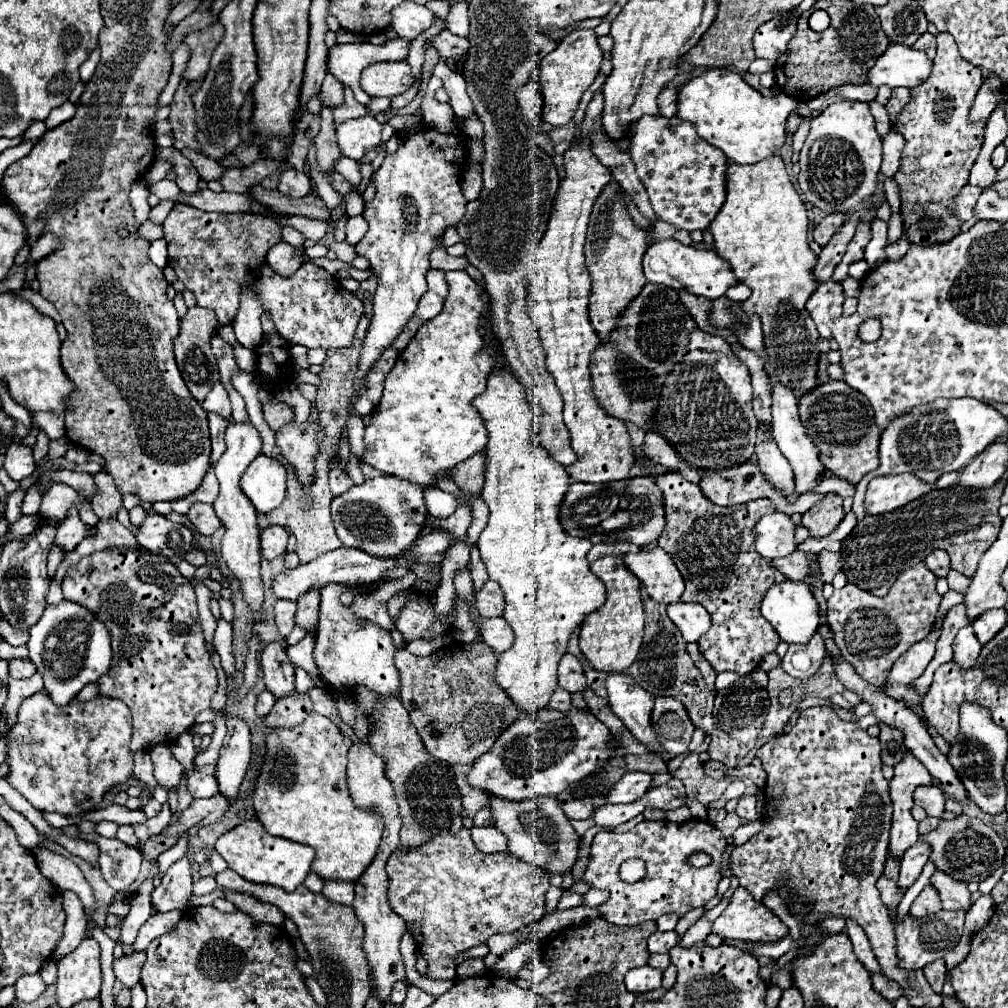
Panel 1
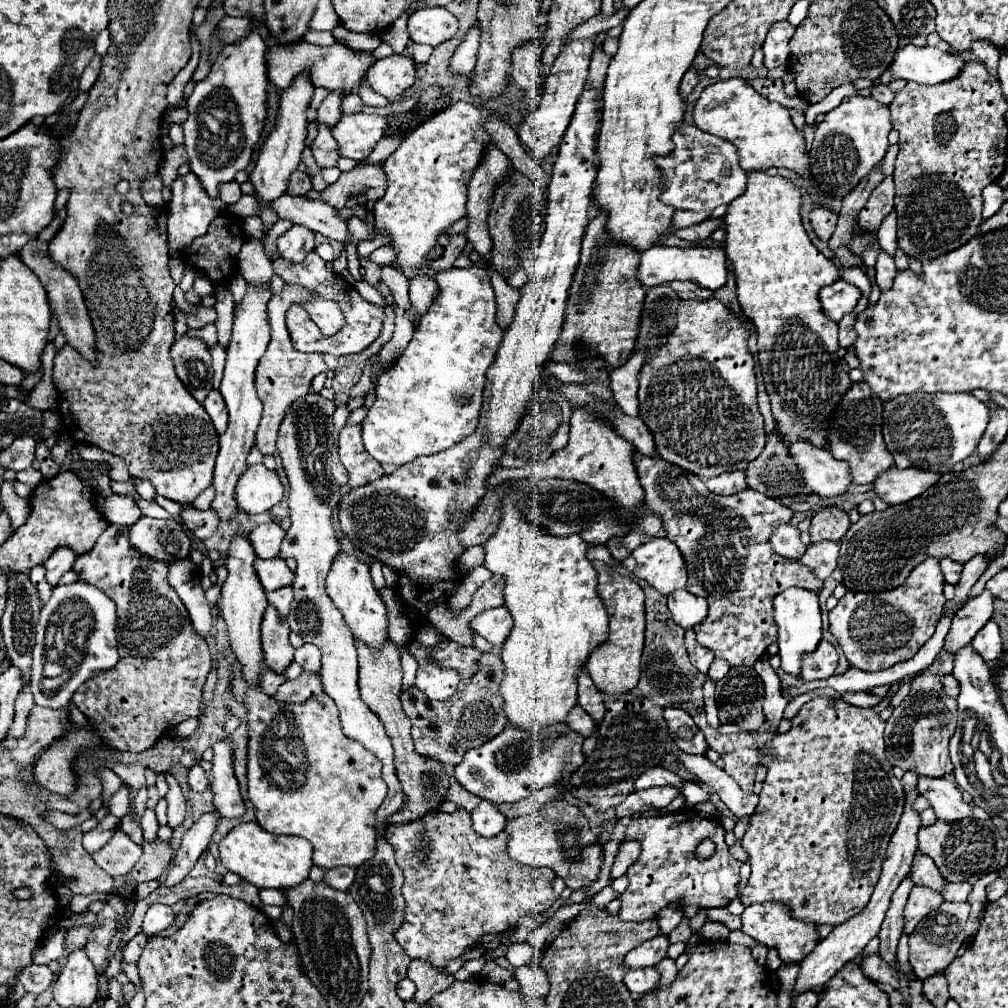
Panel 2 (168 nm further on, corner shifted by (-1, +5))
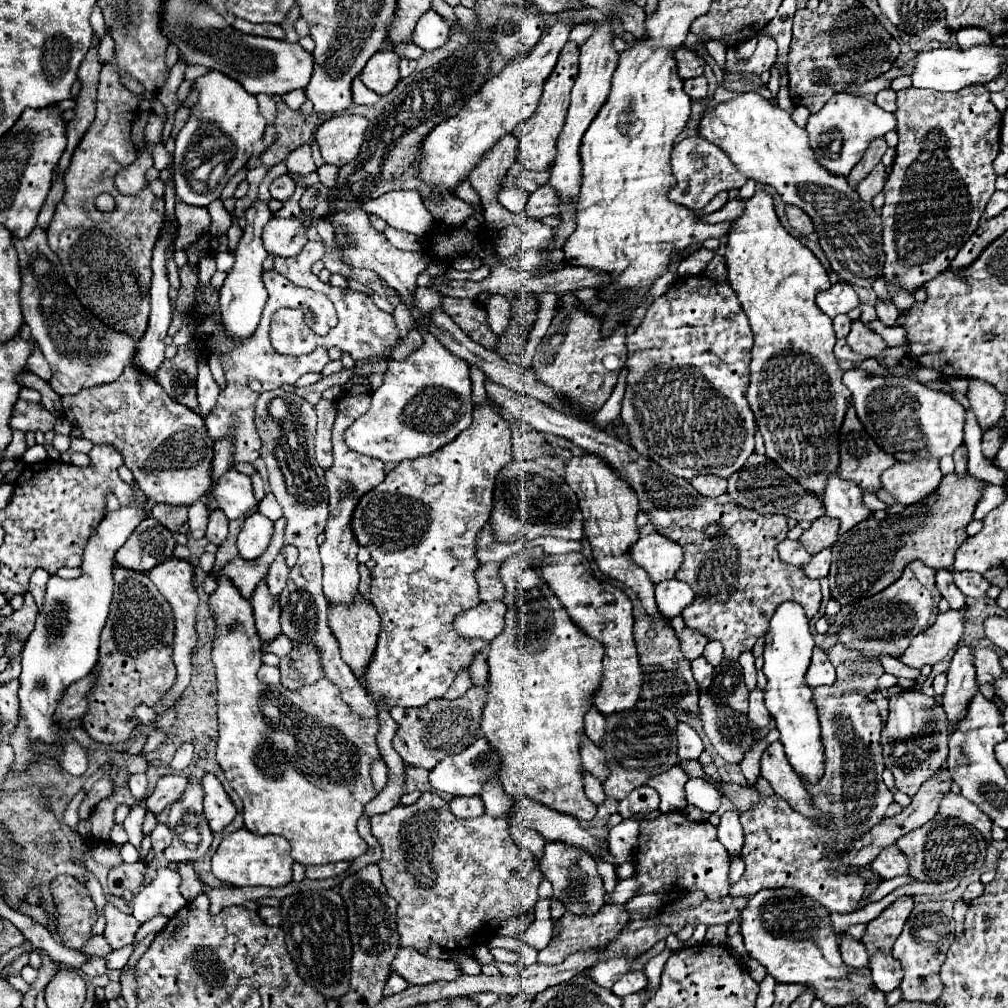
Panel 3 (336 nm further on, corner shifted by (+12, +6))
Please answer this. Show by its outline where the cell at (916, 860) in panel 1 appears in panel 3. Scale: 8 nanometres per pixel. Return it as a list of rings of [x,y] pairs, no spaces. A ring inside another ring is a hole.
[[[875,950],[869,960],[869,970],[873,976],[873,984],[885,994],[895,990],[901,982],[901,966],[889,952]]]

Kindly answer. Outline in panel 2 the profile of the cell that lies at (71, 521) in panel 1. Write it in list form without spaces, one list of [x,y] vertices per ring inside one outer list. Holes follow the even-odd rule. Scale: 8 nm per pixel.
[[[66,547],[56,549],[54,555],[50,555],[50,559],[44,563],[44,567],[46,567],[46,581],[48,581],[52,587],[56,587],[58,581],[60,581],[60,577],[62,577],[66,571],[72,569],[74,559],[76,559],[76,557],[74,557],[74,553],[72,553],[70,549],[68,549],[68,551],[66,551]]]

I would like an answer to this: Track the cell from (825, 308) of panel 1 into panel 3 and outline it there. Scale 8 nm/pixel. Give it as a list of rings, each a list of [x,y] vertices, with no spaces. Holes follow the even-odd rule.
[[[837,282],[829,290],[817,294],[817,306],[829,316],[835,318],[839,314],[847,314],[851,308],[859,304],[859,296],[847,282]]]

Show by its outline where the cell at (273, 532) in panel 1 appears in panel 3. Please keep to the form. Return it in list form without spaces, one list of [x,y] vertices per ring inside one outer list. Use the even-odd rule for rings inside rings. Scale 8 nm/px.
[[[259,512],[251,514],[249,518],[245,518],[241,532],[237,536],[239,556],[245,560],[261,556],[267,550],[271,536],[273,536],[273,522]]]

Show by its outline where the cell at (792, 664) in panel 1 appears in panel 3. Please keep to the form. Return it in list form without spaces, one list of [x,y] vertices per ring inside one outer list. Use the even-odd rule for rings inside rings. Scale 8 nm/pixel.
[[[819,646],[813,648],[813,658],[811,658],[809,670],[805,674],[805,682],[809,688],[833,686],[833,682],[835,682],[835,668],[829,662],[827,654]]]

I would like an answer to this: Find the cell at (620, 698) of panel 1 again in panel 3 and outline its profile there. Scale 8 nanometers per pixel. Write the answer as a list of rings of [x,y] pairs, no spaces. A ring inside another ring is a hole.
[[[727,810],[721,816],[717,830],[719,830],[719,842],[729,850],[729,856],[739,854],[743,846],[743,828],[739,824],[739,812]]]

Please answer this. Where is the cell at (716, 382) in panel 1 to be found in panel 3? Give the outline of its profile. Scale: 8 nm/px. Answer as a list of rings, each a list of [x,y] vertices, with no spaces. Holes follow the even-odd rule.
[[[697,274],[697,276],[681,278],[675,284],[671,284],[669,290],[649,306],[639,328],[627,336],[627,348],[629,348],[627,364],[625,364],[627,388],[625,388],[623,404],[621,404],[621,420],[625,422],[625,426],[629,426],[629,444],[639,454],[645,454],[645,458],[653,458],[653,462],[657,462],[661,468],[665,468],[667,472],[671,472],[673,476],[679,476],[679,478],[691,480],[697,474],[717,474],[721,478],[729,478],[733,472],[737,472],[745,464],[745,460],[753,454],[753,446],[755,446],[755,440],[753,440],[755,418],[753,418],[753,412],[747,402],[751,346],[753,346],[753,332],[749,328],[747,316],[741,310],[741,304],[737,302],[737,296],[733,294],[733,288],[727,282],[717,284],[717,282],[709,280],[707,276]]]

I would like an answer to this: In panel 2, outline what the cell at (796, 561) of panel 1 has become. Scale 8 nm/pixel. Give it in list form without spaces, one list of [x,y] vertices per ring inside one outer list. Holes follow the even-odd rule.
[[[822,541],[818,545],[810,545],[808,551],[798,559],[806,567],[810,567],[818,579],[830,577],[830,573],[836,569],[836,559],[838,559],[838,543],[834,541]]]

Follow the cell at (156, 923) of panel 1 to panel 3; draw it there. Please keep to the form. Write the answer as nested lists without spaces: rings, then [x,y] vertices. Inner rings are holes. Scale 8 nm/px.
[[[157,868],[153,882],[143,886],[133,898],[133,916],[143,924],[157,914],[173,918],[187,902],[179,894],[181,876],[171,868]]]

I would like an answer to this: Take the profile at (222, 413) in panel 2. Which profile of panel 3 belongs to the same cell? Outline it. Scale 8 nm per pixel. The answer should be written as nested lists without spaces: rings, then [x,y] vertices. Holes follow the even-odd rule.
[[[199,364],[199,376],[197,376],[197,400],[199,400],[199,406],[197,406],[197,414],[201,418],[207,418],[209,412],[215,408],[219,392],[221,390],[219,390],[217,382],[213,380],[213,376],[209,372],[209,366]]]

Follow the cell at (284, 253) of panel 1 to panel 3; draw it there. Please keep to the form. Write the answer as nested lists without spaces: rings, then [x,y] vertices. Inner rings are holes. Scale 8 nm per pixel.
[[[271,218],[263,232],[263,246],[273,256],[297,256],[307,242],[307,228],[297,218]]]

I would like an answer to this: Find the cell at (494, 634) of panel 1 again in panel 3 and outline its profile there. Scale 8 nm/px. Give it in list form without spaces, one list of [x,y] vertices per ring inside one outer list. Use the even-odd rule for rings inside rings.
[[[499,600],[481,602],[475,608],[469,608],[457,614],[453,620],[453,626],[457,634],[463,638],[481,638],[485,642],[491,642],[503,630],[505,612],[507,608]]]

